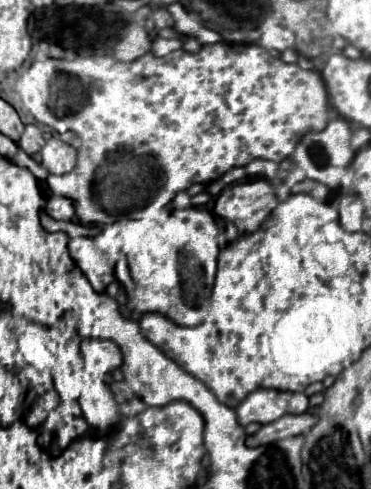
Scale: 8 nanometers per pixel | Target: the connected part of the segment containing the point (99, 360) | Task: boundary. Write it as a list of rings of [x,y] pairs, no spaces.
[[[84,339],[82,345],[84,369],[98,377],[108,375],[112,369],[120,367],[122,353],[114,341],[108,339]]]

